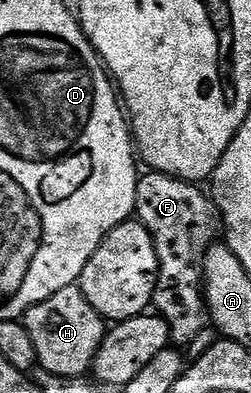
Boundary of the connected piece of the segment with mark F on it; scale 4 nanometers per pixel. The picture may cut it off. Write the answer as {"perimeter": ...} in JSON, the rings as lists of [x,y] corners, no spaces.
{"perimeter":[[[158,172],[140,173],[134,217],[153,236],[159,275],[155,281],[153,310],[171,329],[171,342],[187,348],[197,332],[208,329],[207,303],[203,300],[203,257],[216,241],[217,214],[213,202],[194,182]]]}

